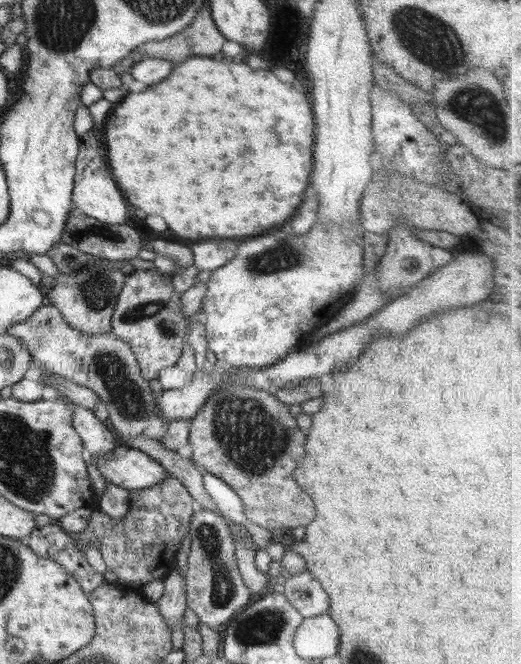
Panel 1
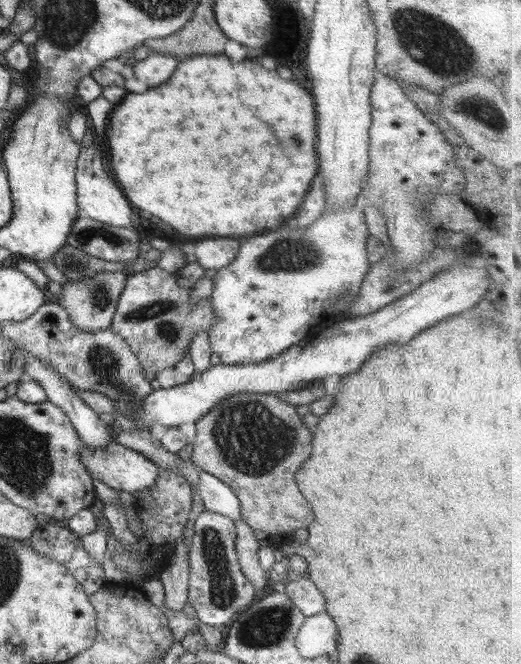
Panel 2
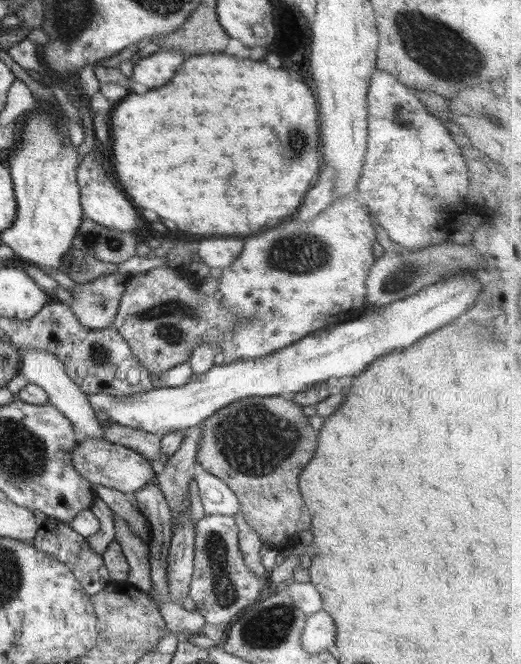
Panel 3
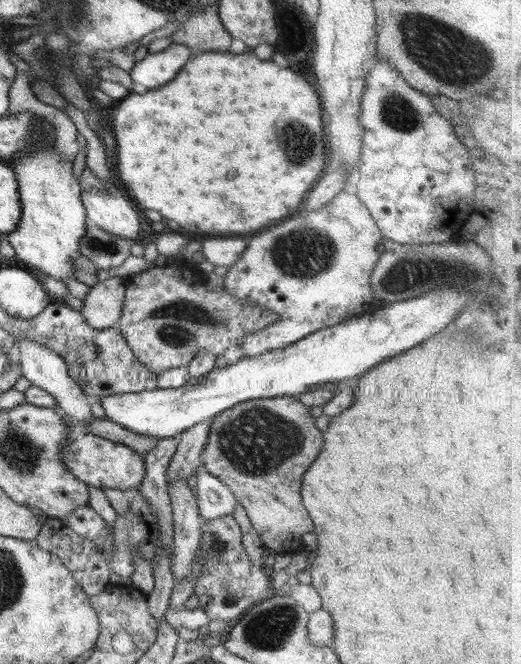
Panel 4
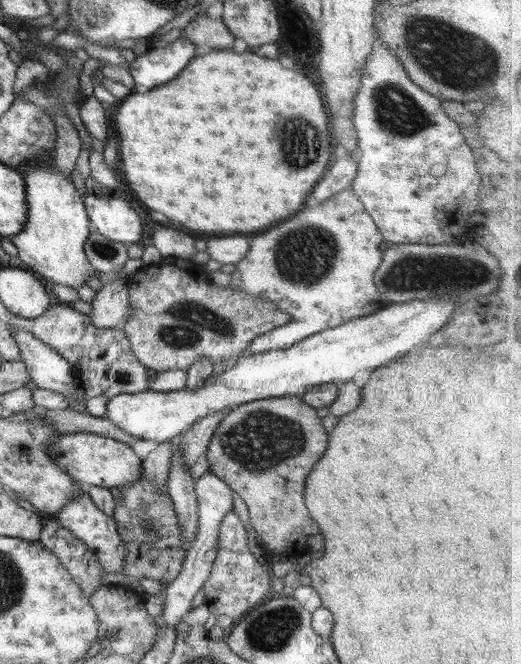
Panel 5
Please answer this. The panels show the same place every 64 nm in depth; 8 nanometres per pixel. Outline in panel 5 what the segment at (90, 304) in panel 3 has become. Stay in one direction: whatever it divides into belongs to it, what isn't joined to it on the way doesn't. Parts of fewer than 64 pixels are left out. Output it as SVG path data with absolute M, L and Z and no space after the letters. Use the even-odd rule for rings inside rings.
M126 278L104 281L95 292L90 314L87 315L96 328L116 329L131 317L129 306L129 288Z

